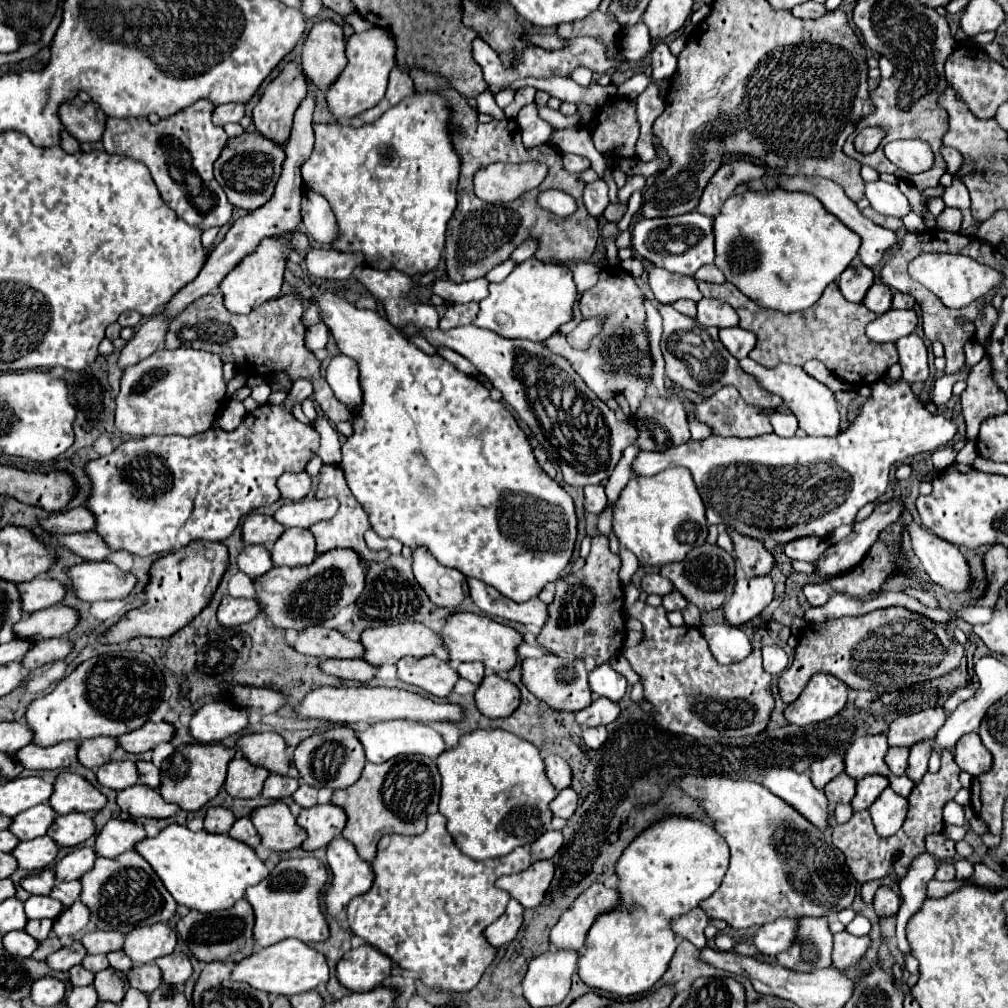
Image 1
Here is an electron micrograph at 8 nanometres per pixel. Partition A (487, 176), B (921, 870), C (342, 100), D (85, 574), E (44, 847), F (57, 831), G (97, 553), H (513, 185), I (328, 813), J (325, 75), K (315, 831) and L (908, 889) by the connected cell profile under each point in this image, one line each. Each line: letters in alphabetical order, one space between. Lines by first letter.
A H
B L
C
D
E
F
G
I K
J

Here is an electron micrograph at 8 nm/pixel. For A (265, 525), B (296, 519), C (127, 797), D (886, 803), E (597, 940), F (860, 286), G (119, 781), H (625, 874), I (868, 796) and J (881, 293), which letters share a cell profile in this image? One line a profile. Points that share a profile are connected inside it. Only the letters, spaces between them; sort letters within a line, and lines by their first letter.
A
B
C
D
E H
F
G
I
J

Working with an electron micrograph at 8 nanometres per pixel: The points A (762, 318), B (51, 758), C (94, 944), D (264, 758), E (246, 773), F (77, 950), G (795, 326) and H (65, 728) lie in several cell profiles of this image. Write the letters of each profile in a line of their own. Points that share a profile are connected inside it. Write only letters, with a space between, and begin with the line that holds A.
A G
B
C
D
E
F
H

